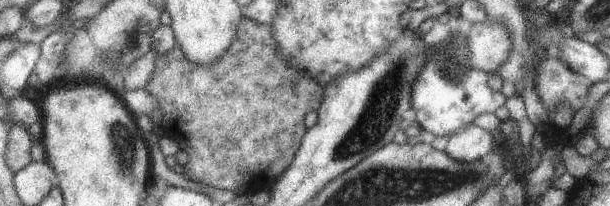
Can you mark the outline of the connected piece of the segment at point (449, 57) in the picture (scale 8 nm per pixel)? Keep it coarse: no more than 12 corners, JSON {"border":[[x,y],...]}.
{"border":[[463,37],[426,48],[414,124],[450,135],[507,105],[470,71]]}

